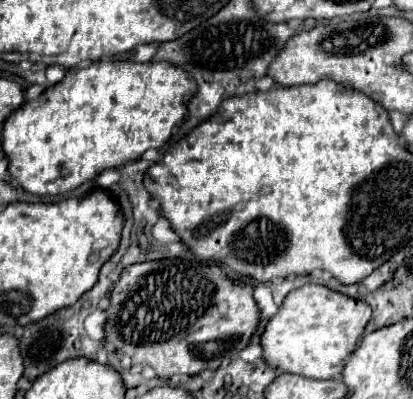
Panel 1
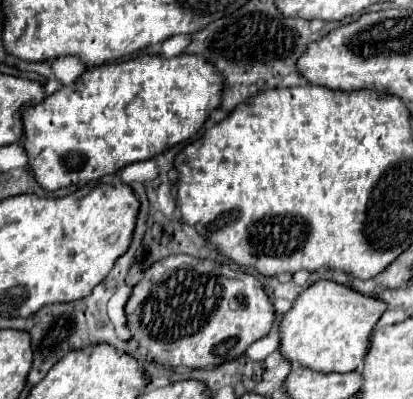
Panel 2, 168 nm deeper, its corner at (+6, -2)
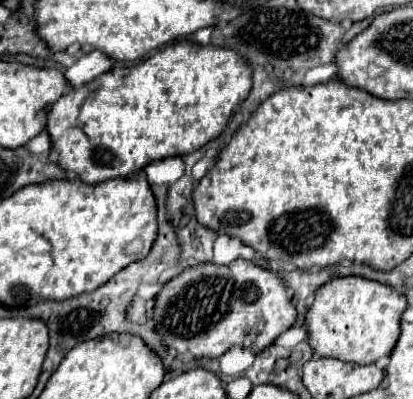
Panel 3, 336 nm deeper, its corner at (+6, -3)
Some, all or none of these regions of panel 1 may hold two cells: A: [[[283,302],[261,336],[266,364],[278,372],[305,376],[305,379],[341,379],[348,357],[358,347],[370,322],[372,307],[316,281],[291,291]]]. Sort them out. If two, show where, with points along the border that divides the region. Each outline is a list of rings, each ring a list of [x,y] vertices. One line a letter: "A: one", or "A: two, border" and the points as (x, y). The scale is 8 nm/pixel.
A: one

